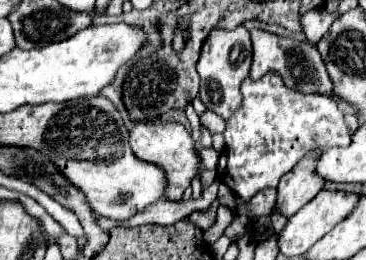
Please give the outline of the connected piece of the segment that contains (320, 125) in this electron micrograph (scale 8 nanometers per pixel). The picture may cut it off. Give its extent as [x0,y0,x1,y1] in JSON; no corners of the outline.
[218,72,350,200]

